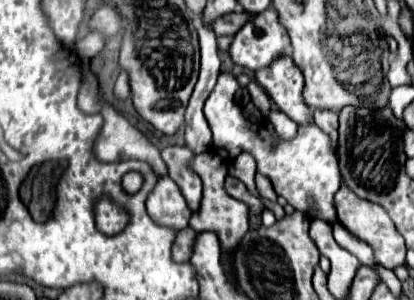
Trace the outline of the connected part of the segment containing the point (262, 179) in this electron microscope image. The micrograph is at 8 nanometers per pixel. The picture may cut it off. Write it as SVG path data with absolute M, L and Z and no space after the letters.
M260 173L255 176L256 189L263 198L268 198L272 202L277 202L277 194L273 189L271 181Z

